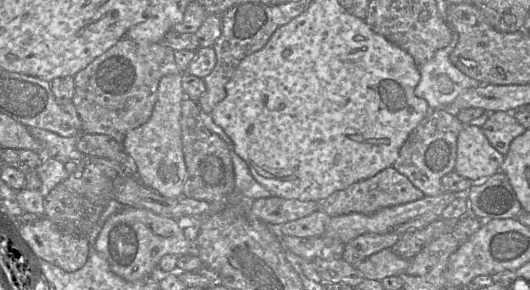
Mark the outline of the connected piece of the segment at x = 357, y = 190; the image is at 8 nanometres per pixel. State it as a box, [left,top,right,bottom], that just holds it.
[320,166,424,217]

